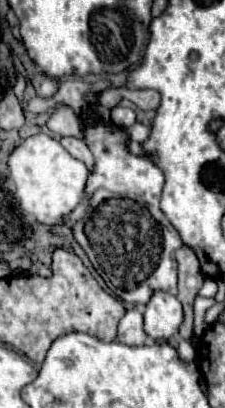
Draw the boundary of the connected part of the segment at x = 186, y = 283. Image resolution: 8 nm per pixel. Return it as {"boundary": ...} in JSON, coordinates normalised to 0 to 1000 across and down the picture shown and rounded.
{"boundary":[[[809,603],[782,618],[782,637],[791,637],[791,735],[818,750],[818,789],[791,809],[800,828],[853,838],[862,833],[862,814],[853,814],[853,740],[880,721],[880,711],[907,696],[898,681],[898,662],[889,662],[889,642],[871,632],[871,623],[836,608]]]}

